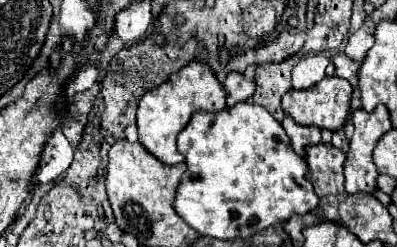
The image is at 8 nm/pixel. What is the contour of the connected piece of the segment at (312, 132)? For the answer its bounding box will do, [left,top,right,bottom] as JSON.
[282,116,322,158]

